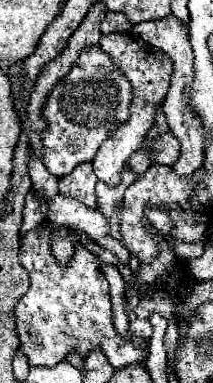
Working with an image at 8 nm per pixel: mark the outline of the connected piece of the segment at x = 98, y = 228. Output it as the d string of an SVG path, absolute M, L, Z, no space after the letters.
M55 195L49 201L47 221L53 225L65 225L65 227L85 231L95 243L109 249L123 265L129 265L131 259L129 251L111 235L107 219L97 209L89 209L87 205L71 197Z

